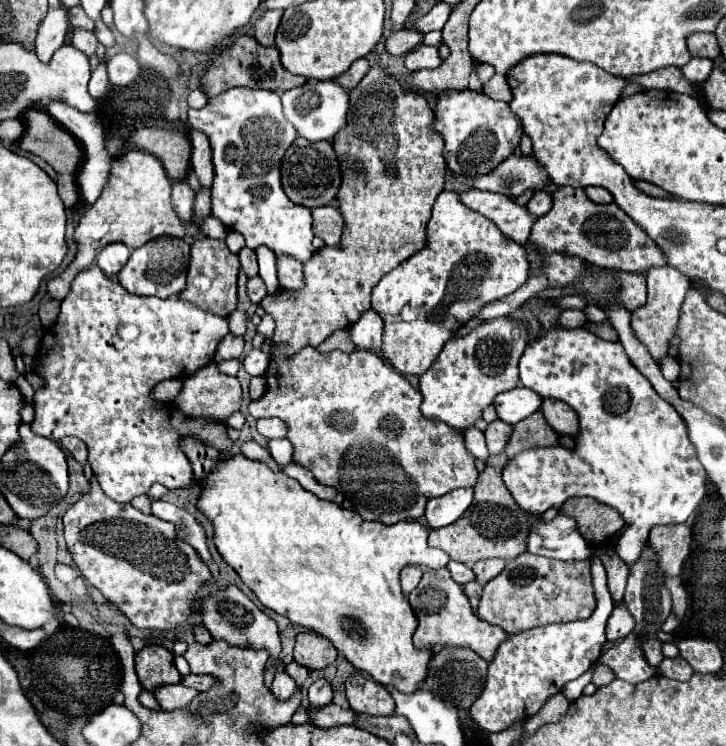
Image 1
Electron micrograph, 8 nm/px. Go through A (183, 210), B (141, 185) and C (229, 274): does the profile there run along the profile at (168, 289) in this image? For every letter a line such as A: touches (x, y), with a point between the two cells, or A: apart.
A: apart
B: touches (157, 237)
C: touches (187, 271)

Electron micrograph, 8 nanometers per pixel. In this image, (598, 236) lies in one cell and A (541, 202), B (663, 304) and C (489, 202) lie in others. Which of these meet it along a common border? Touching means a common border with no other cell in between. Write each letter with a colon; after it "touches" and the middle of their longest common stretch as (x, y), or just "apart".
A: touches (551, 205)
B: touches (655, 267)
C: touches (532, 228)

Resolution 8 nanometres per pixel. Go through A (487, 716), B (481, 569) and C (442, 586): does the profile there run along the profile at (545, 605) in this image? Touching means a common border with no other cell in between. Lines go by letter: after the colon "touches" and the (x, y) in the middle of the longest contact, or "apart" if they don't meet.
A: touches (568, 621)
B: touches (496, 575)
C: touches (491, 623)

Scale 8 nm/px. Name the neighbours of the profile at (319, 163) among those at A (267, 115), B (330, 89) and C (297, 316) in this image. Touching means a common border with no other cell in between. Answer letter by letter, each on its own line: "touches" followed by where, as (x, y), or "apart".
A: touches (281, 181)
B: touches (314, 141)
C: touches (339, 170)

